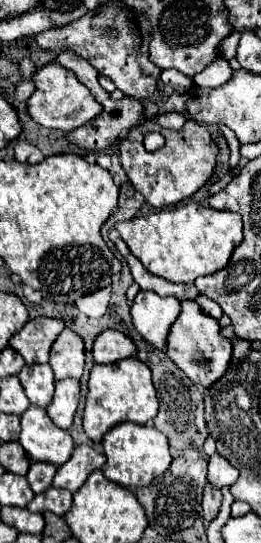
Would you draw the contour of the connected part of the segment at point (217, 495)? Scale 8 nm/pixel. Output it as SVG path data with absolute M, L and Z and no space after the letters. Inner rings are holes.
M205 486L205 494L203 494L203 502L201 502L201 508L203 508L203 516L207 522L215 520L217 514L219 514L219 508L221 508L221 490L215 490L211 486Z

